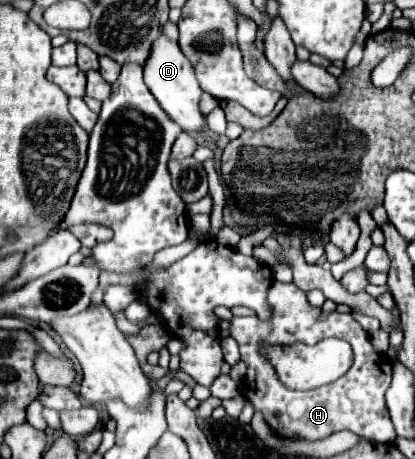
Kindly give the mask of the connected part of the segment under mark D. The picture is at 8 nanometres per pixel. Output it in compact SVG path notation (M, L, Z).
M159 35L153 45L151 45L151 53L143 65L143 77L145 83L149 87L149 91L155 95L155 99L161 103L161 107L167 111L167 115L171 115L171 119L175 123L181 125L183 131L197 131L203 127L203 113L199 111L199 97L201 97L201 87L195 79L195 71L193 71L193 63L183 55L183 51L179 49L179 43Z

